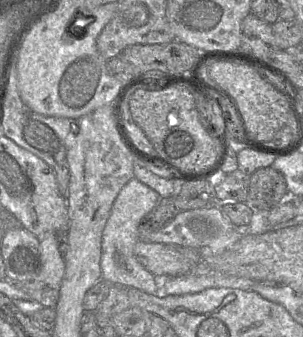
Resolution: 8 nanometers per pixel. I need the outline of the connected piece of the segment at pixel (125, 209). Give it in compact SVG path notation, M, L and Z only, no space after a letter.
M136 178L121 189L102 232L100 267L103 280L116 286L133 287L151 295L160 292L160 279L147 271L134 255L134 247L138 242L138 226L159 200L160 196L156 191Z

